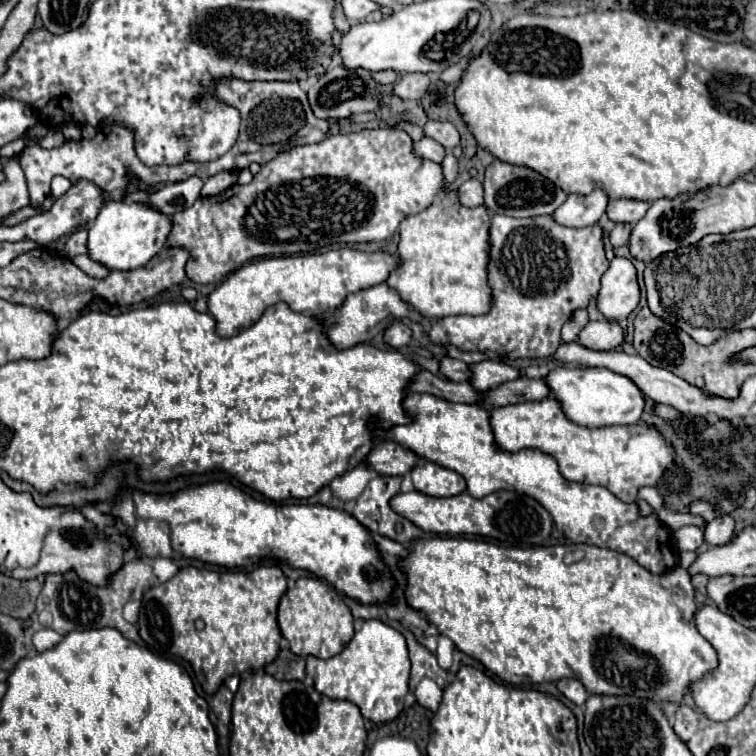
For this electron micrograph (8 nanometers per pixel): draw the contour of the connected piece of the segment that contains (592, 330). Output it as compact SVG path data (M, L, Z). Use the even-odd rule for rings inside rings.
M590 321L580 331L580 345L594 351L612 351L624 341L624 331L616 321Z

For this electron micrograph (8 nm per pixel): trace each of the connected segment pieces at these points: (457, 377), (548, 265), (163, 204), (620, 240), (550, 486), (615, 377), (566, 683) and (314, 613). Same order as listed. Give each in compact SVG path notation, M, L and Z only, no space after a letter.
M444 357L444 359L442 359L440 371L442 371L450 381L456 381L456 383L464 383L464 381L470 381L470 379L472 379L472 369L470 369L470 365L466 365L464 361L452 359L452 357Z
M492 215L492 255L488 263L488 279L492 279L494 305L488 315L472 317L444 317L432 331L432 343L450 343L460 351L492 351L506 359L530 359L530 357L550 357L564 343L560 337L562 325L570 319L576 309L586 309L592 297L598 297L602 275L608 271L610 261L604 253L604 229L600 225L590 225L582 229L564 227L554 221L552 215L516 219L508 215Z
M192 175L184 181L164 185L156 193L146 193L146 191L136 191L124 197L124 201L144 201L150 203L154 209L158 209L164 215L174 215L176 211L182 211L184 207L190 207L198 197L202 189L202 179Z
M618 223L612 233L610 233L610 241L614 247L620 247L620 245L626 245L628 239L630 239L630 233L632 233L632 225L630 223Z
M410 393L404 399L404 409L414 417L410 425L394 427L392 431L376 431L378 437L390 437L402 447L412 449L422 459L434 461L446 469L460 473L466 479L472 497L486 497L494 491L516 491L536 499L554 519L572 543L586 543L620 551L656 575L664 575L678 565L678 547L668 527L656 513L642 517L638 503L624 503L606 487L574 483L560 475L558 463L540 449L520 449L516 453L502 451L494 441L490 411L480 405L448 403L426 393Z
M566 365L550 371L546 377L550 393L562 403L570 421L584 427L608 427L608 425L632 425L638 423L644 409L644 393L626 375L614 373L604 367L578 367Z
M560 679L558 689L576 705L584 705L588 699L588 691L578 679Z
M314 577L298 579L296 585L284 593L278 607L280 631L288 639L292 653L302 657L314 655L320 659L330 659L338 655L354 635L352 621L354 619L350 615L350 609L344 603L344 599L336 593L336 589L326 581Z

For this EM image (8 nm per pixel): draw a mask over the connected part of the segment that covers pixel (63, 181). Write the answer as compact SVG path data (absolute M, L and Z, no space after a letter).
M56 175L56 177L52 179L52 195L54 195L54 197L62 197L62 195L68 191L70 185L72 185L72 183L70 183L66 177Z

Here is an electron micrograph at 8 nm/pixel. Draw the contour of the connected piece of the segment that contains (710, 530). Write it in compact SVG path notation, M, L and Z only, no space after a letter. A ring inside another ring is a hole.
M726 515L726 517L718 517L710 521L704 529L704 537L706 537L706 543L710 541L712 547L726 545L734 537L734 519Z

